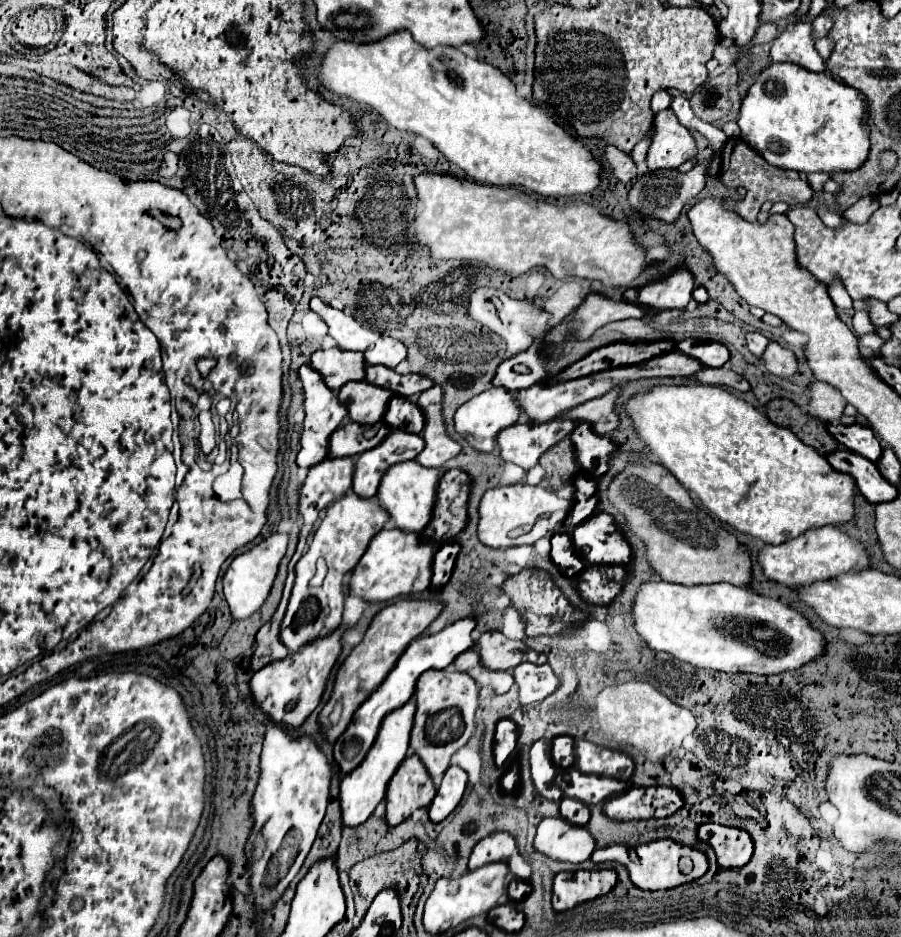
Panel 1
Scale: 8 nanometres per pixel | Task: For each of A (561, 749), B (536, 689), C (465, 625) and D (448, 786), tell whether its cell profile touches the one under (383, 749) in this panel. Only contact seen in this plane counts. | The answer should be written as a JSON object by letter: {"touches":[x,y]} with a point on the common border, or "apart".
{"A":"apart","B":"apart","C":{"touches":[377,734]},"D":"apart"}

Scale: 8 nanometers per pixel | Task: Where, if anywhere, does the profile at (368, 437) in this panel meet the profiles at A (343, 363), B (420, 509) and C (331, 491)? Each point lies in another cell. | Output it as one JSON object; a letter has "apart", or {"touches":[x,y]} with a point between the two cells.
{"A":"apart","B":"apart","C":{"touches":[341,457]}}

